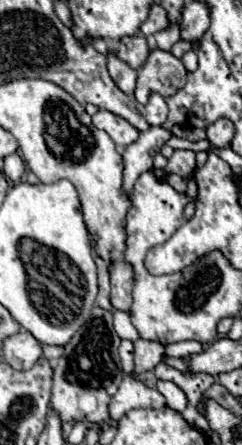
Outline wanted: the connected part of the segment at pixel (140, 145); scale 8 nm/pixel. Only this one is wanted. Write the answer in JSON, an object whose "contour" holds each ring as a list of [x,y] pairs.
{"contour":[[[150,127],[148,131],[140,133],[138,141],[128,145],[122,153],[124,163],[124,175],[122,175],[122,191],[128,195],[136,183],[136,179],[152,169],[152,159],[160,151],[160,147],[166,143],[166,139],[172,133],[164,127]]]}

